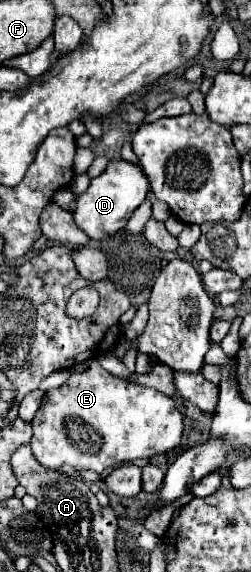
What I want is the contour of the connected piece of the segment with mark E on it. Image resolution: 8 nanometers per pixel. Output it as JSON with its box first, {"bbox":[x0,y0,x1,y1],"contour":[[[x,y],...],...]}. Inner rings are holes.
{"bbox":[31,359,183,474],"contour":[[[97,359],[89,361],[85,372],[71,374],[69,380],[59,386],[51,388],[43,394],[41,406],[31,422],[33,438],[31,450],[35,460],[49,470],[61,470],[63,464],[71,464],[79,470],[93,470],[101,474],[103,470],[131,462],[135,458],[151,458],[155,454],[163,454],[173,450],[181,442],[183,434],[183,416],[175,408],[173,400],[153,388],[145,388],[133,382],[127,382],[119,376],[107,374]]]}

